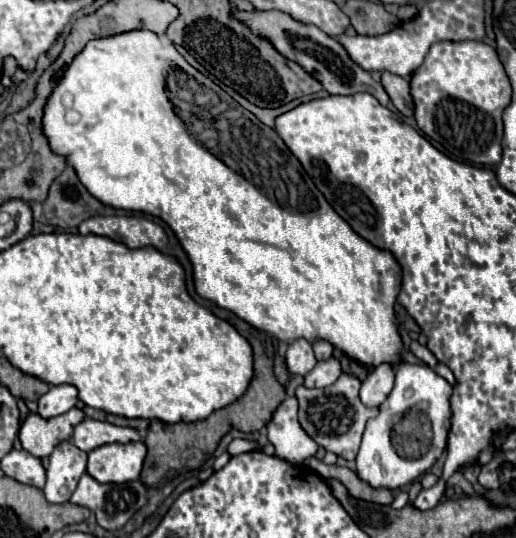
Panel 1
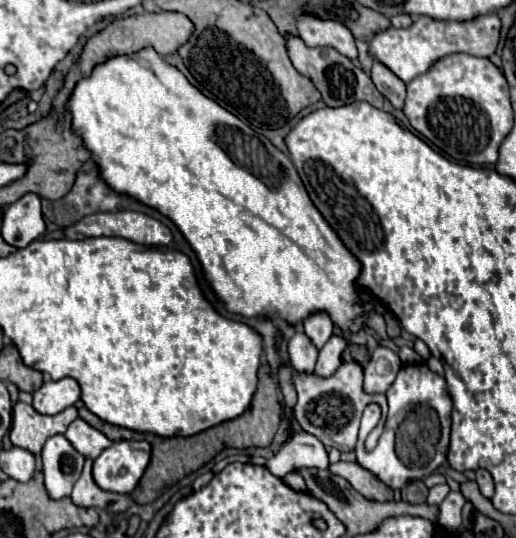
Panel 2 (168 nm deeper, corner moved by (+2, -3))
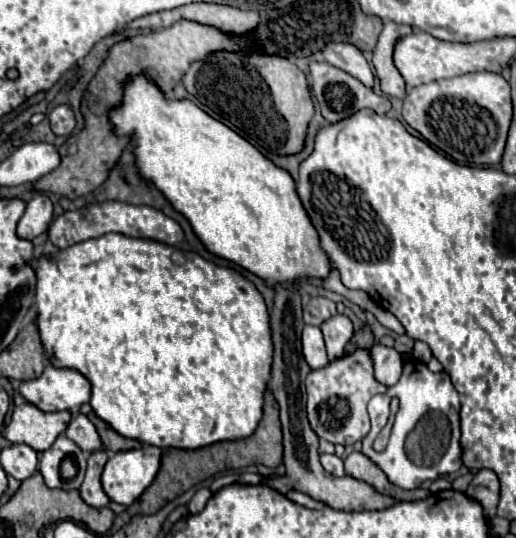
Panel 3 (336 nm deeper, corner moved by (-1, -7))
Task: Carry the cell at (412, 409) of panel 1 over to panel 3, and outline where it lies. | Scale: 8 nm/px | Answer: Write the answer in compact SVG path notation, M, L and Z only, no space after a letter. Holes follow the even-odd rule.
M409 360L403 364L403 374L395 386L387 390L387 394L377 394L369 402L369 418L371 418L371 430L363 438L361 452L377 464L391 484L413 490L419 488L425 480L437 480L443 474L457 472L461 468L461 446L459 446L459 394L455 386L451 384L449 376L445 372L431 372L423 362ZM389 398L399 398L399 412L395 416L395 424L389 436L389 444L383 452L373 450L373 438L379 434L379 430L387 422L389 414ZM383 400L383 406L379 404ZM387 402L387 408L385 408Z

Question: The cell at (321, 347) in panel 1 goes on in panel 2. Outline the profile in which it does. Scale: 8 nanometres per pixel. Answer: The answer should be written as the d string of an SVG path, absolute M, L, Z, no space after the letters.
M314 312L304 318L304 332L310 336L310 340L318 348L322 348L334 332L334 322L330 320L330 316L326 312Z

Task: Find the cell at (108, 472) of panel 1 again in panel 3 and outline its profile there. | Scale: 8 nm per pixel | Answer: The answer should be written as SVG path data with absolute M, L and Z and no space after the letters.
M143 444L139 450L115 452L107 460L101 476L105 494L117 504L133 504L133 500L153 482L159 460L161 450L151 444Z

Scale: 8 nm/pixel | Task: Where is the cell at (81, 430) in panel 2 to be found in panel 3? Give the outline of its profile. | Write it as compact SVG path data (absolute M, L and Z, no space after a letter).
M79 414L77 418L73 418L67 426L67 432L65 432L83 452L93 452L93 450L105 450L95 426L87 420L87 416Z

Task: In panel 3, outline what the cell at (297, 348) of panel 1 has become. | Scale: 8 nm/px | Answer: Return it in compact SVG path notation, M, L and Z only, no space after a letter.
M305 326L303 328L303 356L305 362L309 364L311 370L327 366L327 354L325 354L325 344L323 344L323 334L317 326Z

